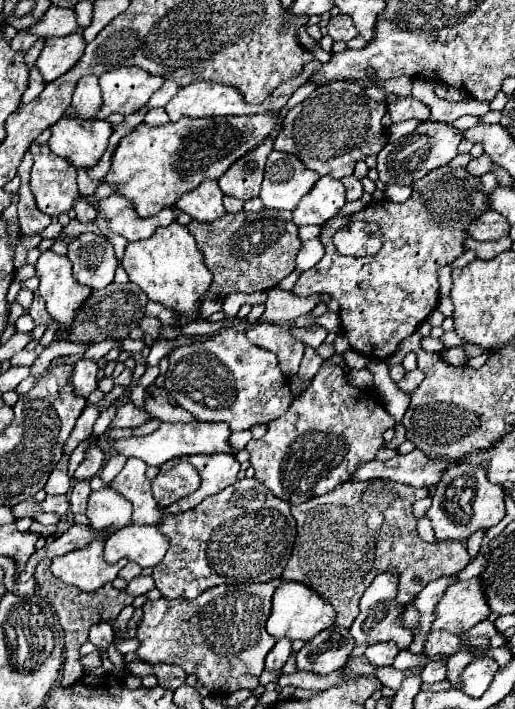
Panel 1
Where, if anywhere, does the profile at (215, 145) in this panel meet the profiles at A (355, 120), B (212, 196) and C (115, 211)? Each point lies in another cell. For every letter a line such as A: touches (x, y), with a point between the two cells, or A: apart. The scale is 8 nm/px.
A: touches (279, 130)
B: touches (192, 189)
C: touches (135, 212)

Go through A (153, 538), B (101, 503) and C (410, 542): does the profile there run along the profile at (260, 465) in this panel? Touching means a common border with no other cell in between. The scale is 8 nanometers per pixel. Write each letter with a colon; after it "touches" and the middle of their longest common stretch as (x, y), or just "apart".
A: apart
B: apart
C: touches (321, 494)

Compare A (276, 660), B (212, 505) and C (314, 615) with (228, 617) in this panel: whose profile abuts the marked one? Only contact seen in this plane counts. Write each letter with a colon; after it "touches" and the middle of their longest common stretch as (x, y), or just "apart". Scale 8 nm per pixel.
A: touches (267, 654)
B: touches (220, 584)
C: touches (269, 612)

